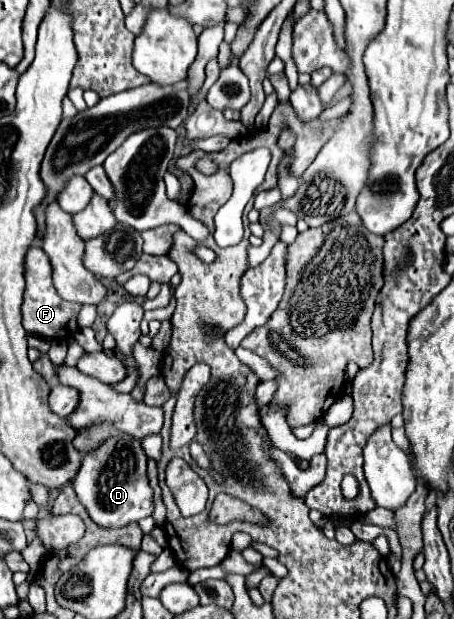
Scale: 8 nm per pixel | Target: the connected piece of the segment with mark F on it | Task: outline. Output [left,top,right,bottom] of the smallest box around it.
[21,246,81,340]

